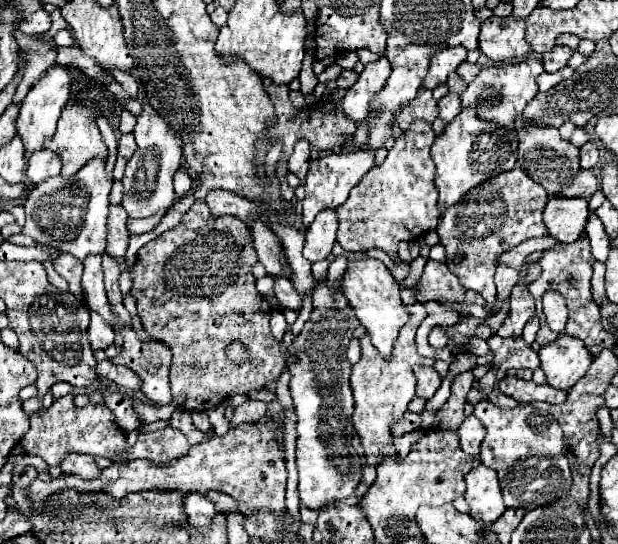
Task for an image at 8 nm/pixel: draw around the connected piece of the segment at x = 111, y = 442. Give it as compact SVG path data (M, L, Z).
M68 394L54 400L50 408L30 414L30 428L22 436L20 444L24 450L28 450L28 454L42 456L48 466L58 466L68 452L104 456L120 462L122 452L126 450L126 434L120 430L114 414L106 406L88 404L84 408L74 408L72 396Z

